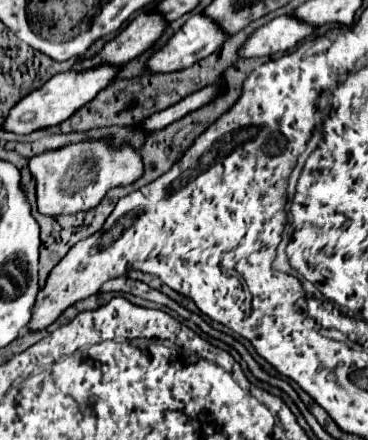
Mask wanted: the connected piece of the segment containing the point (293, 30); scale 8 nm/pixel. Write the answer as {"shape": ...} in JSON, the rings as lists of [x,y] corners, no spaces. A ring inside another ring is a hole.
{"shape":[[[277,16],[269,24],[253,32],[253,36],[245,42],[245,48],[241,48],[241,56],[271,56],[277,52],[293,50],[301,40],[311,36],[315,30],[317,28],[313,28],[313,24],[305,24],[295,16]]]}

